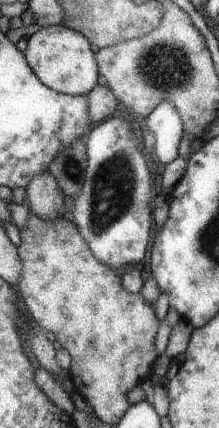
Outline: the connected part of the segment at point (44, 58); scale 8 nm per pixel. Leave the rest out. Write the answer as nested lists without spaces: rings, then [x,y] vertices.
[[[63,23],[43,26],[39,31],[27,37],[25,50],[26,61],[30,64],[36,77],[50,89],[64,94],[87,94],[98,84],[99,65],[92,52],[91,43],[75,29]]]

